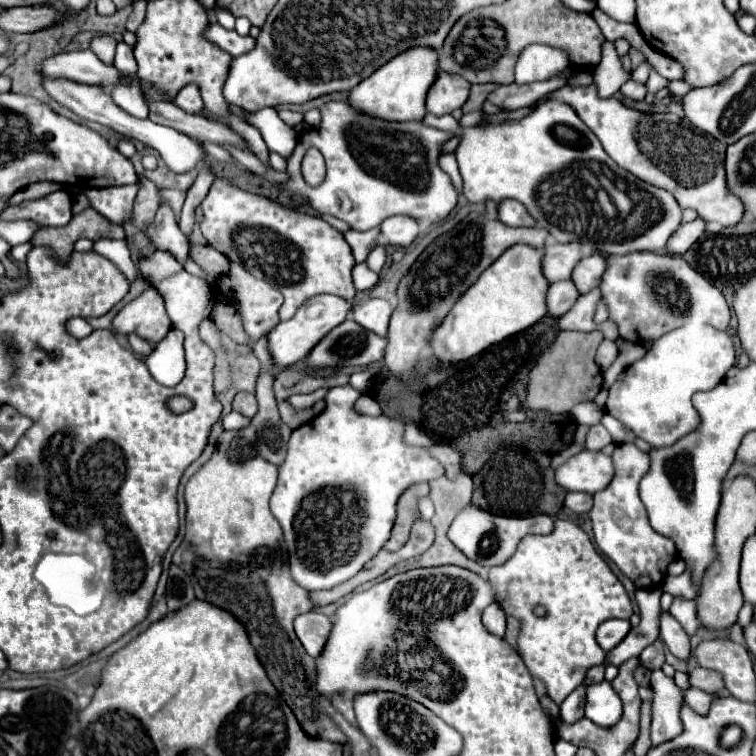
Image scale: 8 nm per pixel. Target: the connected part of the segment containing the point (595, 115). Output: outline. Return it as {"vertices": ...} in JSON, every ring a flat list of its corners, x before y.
{"vertices":[[593,85,563,87,551,97,569,101,583,123,599,137,607,155,623,169,645,183,669,191,681,209,695,209,703,221,715,221,725,227,737,225,743,217,743,205,725,187,725,145,695,127,669,121,669,115,647,115,625,107,609,97,599,99]]}

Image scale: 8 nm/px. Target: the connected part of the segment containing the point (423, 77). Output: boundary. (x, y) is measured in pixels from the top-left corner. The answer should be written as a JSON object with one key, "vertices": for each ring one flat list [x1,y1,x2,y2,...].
{"vertices":[[409,49,385,63,377,73,363,79,353,91,349,91,347,103,369,117,381,117,381,121,421,121,425,117,425,95,437,75,437,51,435,49]]}

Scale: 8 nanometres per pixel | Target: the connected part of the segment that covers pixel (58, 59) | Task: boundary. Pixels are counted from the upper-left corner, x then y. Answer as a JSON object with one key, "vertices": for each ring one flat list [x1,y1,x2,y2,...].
{"vertices":[[89,49,47,57,39,65,39,73,53,79,65,77,87,85,103,85,105,89,111,89,119,79,117,69,113,65,103,65]]}

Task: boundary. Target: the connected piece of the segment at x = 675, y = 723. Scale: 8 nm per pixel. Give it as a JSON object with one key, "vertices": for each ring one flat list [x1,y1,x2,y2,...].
{"vertices":[[661,669,651,671,651,689,653,689,651,743,661,745,683,731,679,717,683,705,683,691]]}

